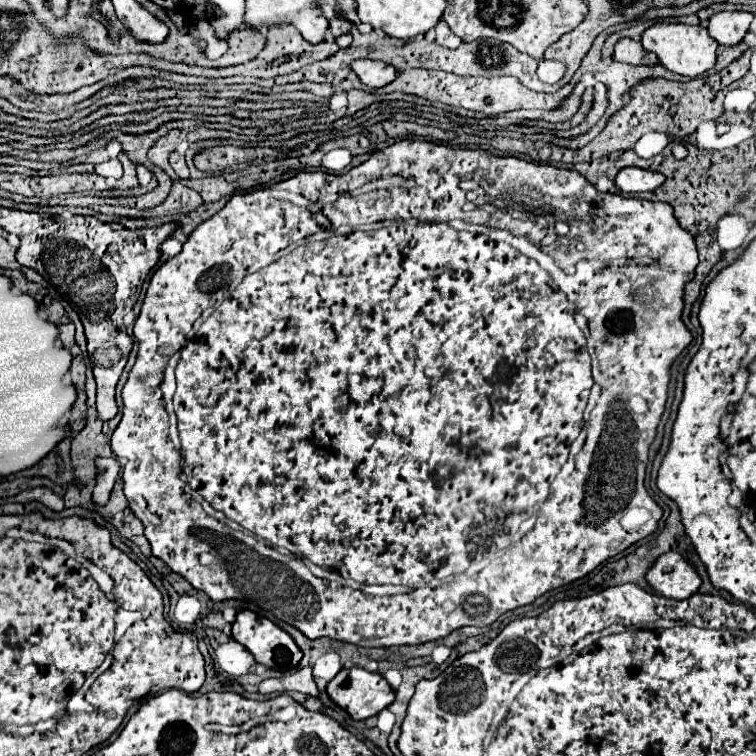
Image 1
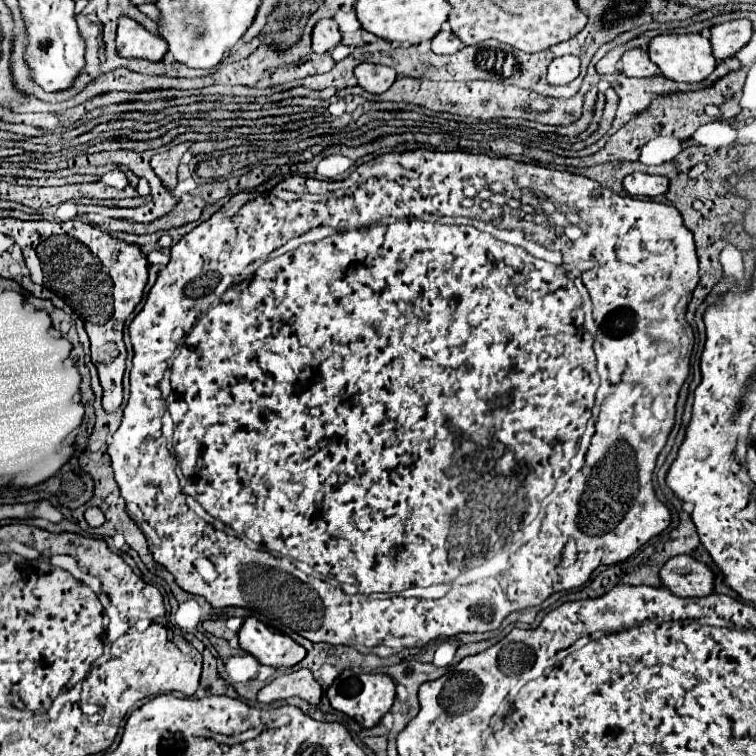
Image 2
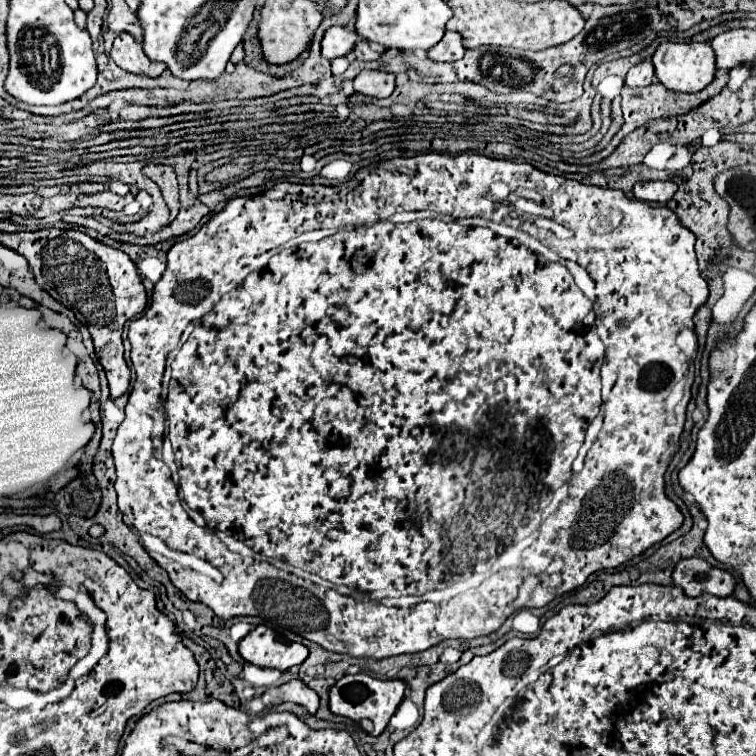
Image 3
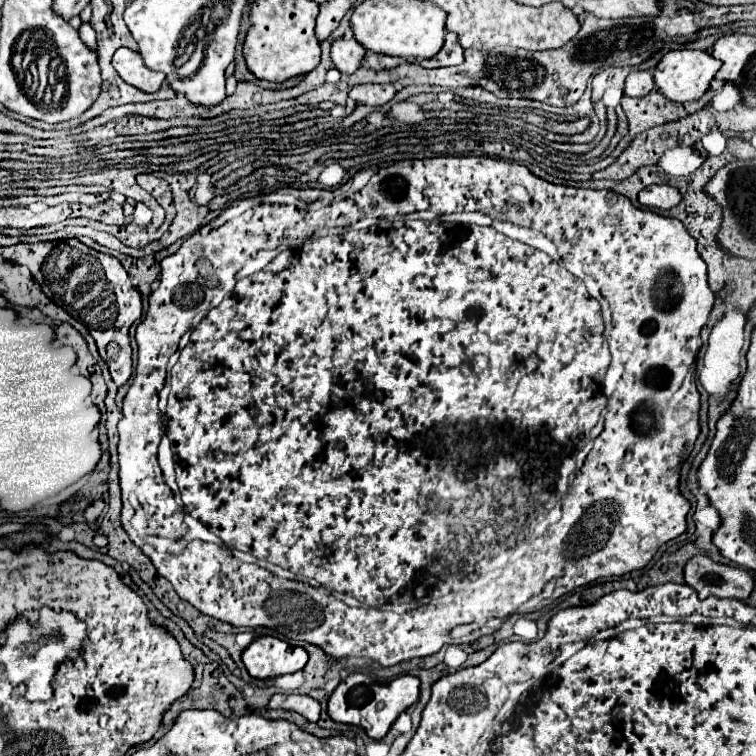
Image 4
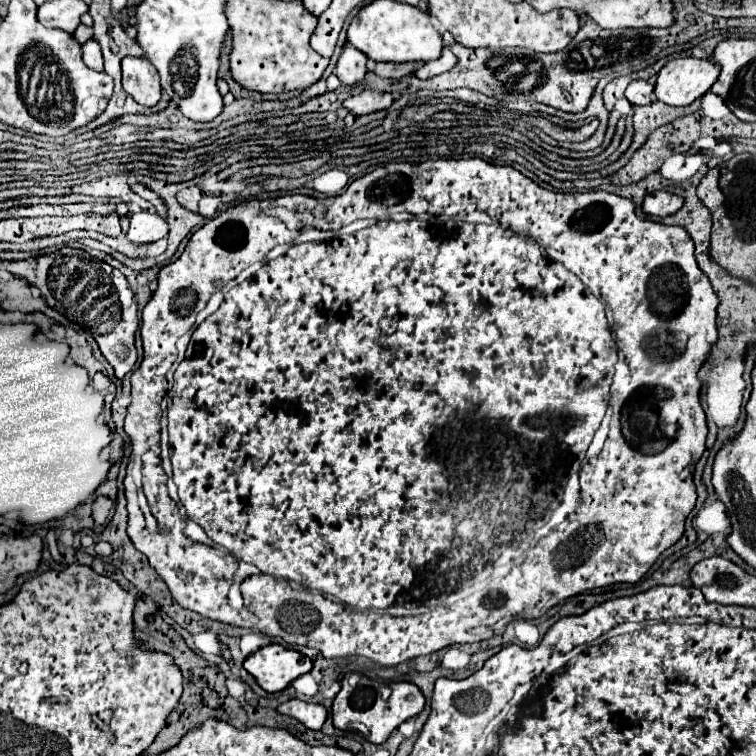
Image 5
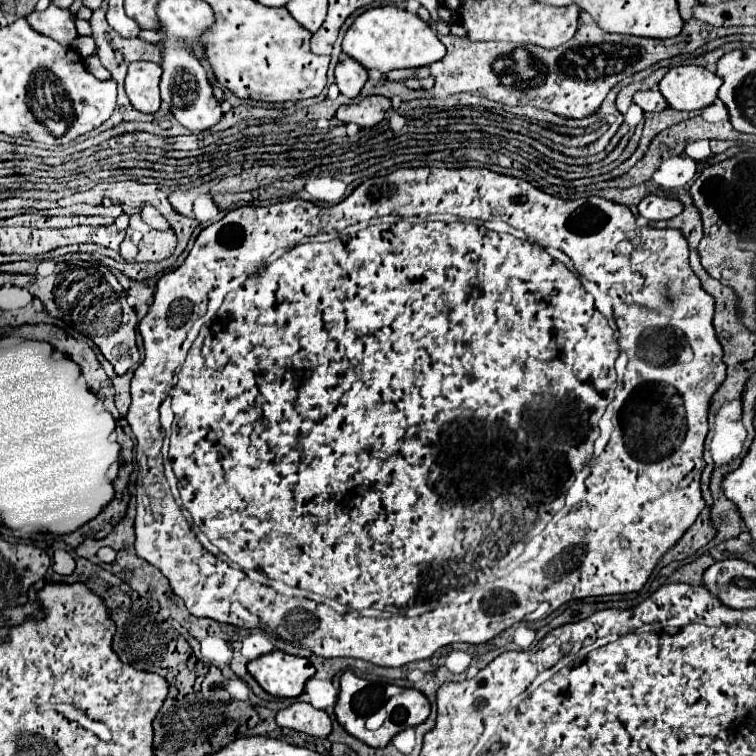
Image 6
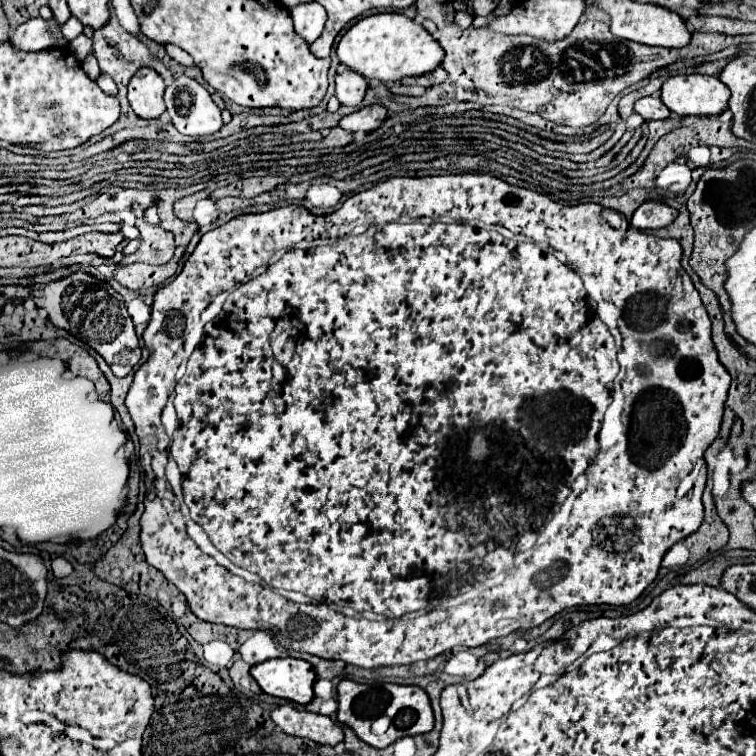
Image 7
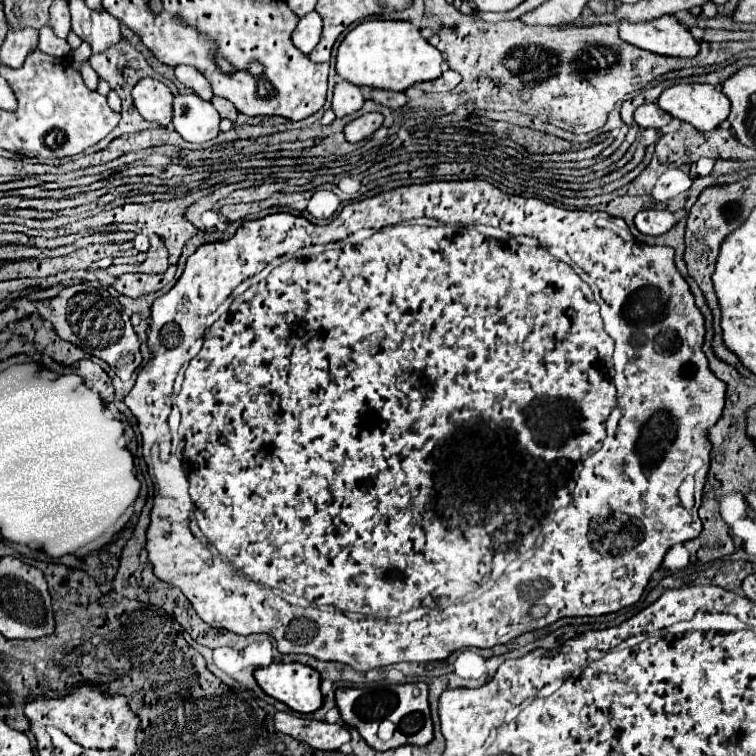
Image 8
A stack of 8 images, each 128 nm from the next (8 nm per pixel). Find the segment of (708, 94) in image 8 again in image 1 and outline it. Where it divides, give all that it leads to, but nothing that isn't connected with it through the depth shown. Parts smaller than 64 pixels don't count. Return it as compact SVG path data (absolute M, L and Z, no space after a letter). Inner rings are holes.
M654 24L642 34L642 46L648 52L654 52L664 68L674 74L698 78L716 64L718 44L712 40L704 26L686 26L686 24Z

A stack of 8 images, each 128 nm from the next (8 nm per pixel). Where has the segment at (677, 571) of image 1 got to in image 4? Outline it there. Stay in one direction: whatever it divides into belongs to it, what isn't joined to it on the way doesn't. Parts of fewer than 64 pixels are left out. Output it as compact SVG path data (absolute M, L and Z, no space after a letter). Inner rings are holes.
M694 556L692 560L688 560L688 564L684 568L684 578L686 578L686 584L692 586L698 592L700 600L710 598L710 596L746 600L752 594L752 590L754 590L754 578L752 578L750 572L746 572L742 568L736 568L736 566L714 562L708 556Z

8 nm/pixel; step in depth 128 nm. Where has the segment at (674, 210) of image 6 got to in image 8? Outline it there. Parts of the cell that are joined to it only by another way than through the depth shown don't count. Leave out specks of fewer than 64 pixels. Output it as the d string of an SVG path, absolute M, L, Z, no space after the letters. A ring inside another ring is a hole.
M642 210L636 214L634 224L646 236L660 236L676 224L676 216L668 210Z

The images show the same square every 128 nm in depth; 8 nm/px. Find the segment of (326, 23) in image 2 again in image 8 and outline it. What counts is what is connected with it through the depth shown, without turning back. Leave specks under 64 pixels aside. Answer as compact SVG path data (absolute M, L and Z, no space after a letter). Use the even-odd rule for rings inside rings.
M340 80L334 86L332 110L334 110L336 118L344 118L344 116L360 110L362 104L364 104L364 96L362 96L360 88L356 88L354 84L348 84L346 80Z

